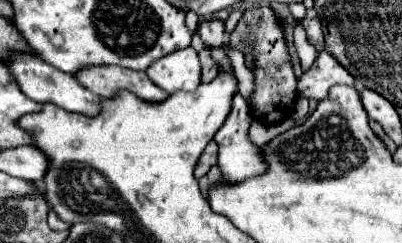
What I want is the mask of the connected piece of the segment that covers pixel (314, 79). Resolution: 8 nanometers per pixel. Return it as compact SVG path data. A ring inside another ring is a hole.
M321 52L311 66L309 74L303 74L299 78L297 90L305 98L313 98L317 102L325 100L329 94L331 86L345 84L345 86L355 86L355 78L329 54Z

